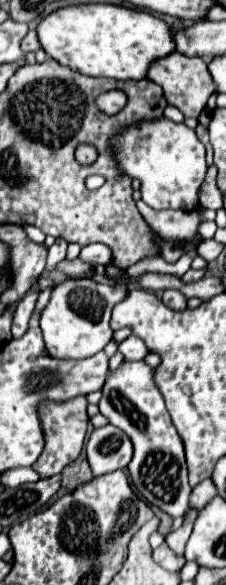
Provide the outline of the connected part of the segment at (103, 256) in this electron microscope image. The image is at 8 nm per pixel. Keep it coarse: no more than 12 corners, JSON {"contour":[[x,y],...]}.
{"contour":[[104,243],[84,245],[78,259],[88,265],[112,265]]}

